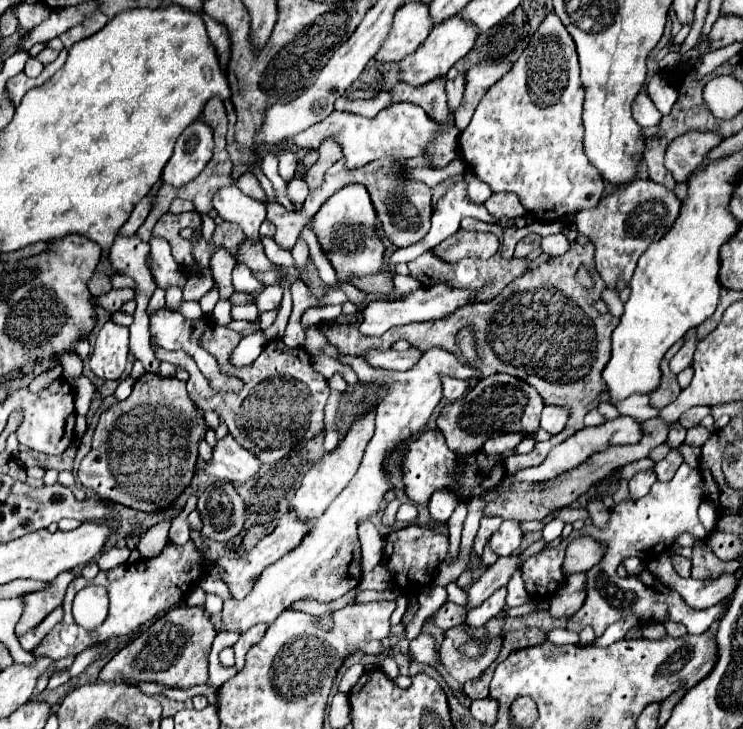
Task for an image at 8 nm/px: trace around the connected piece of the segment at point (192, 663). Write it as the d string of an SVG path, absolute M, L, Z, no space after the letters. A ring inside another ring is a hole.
M180 605L152 623L132 643L118 651L100 671L98 681L126 683L126 679L142 683L162 683L166 687L192 689L208 683L208 653L214 641L214 625L204 607Z

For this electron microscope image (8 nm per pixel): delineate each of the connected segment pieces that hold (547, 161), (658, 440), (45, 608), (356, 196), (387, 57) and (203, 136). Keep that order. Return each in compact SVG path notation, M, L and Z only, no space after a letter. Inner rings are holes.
M550 13L514 67L488 89L476 107L470 125L458 137L460 157L478 179L490 185L494 193L514 191L524 209L530 211L538 221L556 221L570 213L596 207L602 199L604 183L582 151L582 105L584 87L580 83L576 45L572 43L572 37L562 21Z
M654 417L654 419L644 421L642 425L644 425L644 435L636 445L610 447L606 451L590 455L584 463L580 463L580 467L576 467L572 471L564 471L564 475L558 475L556 479L550 479L550 481L544 481L544 483L516 483L508 493L502 493L496 501L492 501L484 509L484 515L500 515L502 519L532 521L532 519L544 519L546 515L552 513L552 509L568 507L580 495L584 495L592 487L592 483L596 483L604 475L610 475L612 471L616 471L616 469L620 469L620 467L624 467L624 465L628 465L632 461L648 457L652 453L652 449L656 449L658 445L662 445L666 441L668 431L670 431L670 423L662 421L660 417Z
M66 571L66 573L60 573L52 585L44 591L36 591L36 593L28 593L24 595L24 613L16 625L16 637L20 637L22 633L38 627L44 617L54 609L58 607L62 601L64 601L64 595L66 595L66 587L68 583L74 579L76 575L72 571Z
M348 183L342 191L336 191L314 215L312 229L318 237L320 247L328 255L332 267L340 281L360 279L366 275L376 275L384 267L384 241L378 229L376 209L372 207L372 199L364 185Z
M408 1L400 11L396 11L392 31L382 45L382 49L376 53L378 61L400 61L404 55L410 55L416 51L420 43L428 37L428 33L434 29L434 23L430 19L430 7L420 1Z
M196 121L180 135L174 155L162 173L162 183L172 187L184 187L190 183L212 157L212 129L204 121Z

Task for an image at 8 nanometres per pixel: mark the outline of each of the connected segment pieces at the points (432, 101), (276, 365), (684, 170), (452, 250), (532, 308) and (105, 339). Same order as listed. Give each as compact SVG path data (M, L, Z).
M442 75L440 79L434 79L432 83L426 83L424 87L408 87L406 83L398 83L392 89L394 101L410 101L414 105L420 105L434 121L448 123L450 113L448 113L446 95L444 95L444 83L446 83L446 75Z
M212 329L204 335L206 351L210 351L226 373L240 377L246 385L240 393L226 393L226 395L214 395L210 391L210 385L206 377L198 371L194 359L186 355L184 351L164 351L162 347L152 345L152 351L156 359L170 361L174 365L184 367L190 373L188 379L188 393L190 399L196 403L202 411L216 411L218 417L226 423L230 435L256 459L262 463L274 463L280 461L286 453L290 453L296 445L320 435L324 429L324 405L330 395L330 387L318 371L312 367L310 355L302 347L286 347L282 339L268 341L268 345L262 349L258 359L252 365L246 367L234 367L230 363L230 355L234 347L240 343L242 335L232 329Z
M690 131L676 137L666 151L666 169L672 171L677 183L686 182L698 168L704 155L720 143L716 131Z
M458 231L448 237L448 243L438 245L434 251L440 259L448 263L456 263L464 257L480 257L490 259L498 251L498 237L492 233L466 233Z
M566 227L564 233L570 237L570 251L562 257L552 259L552 263L538 265L526 271L522 277L514 279L496 299L488 303L472 303L460 307L452 315L446 315L438 321L424 321L424 323L408 323L400 327L388 329L382 337L364 337L358 333L362 313L354 315L340 315L338 319L326 321L322 331L332 345L338 347L340 353L348 355L364 355L364 351L380 349L388 351L392 343L406 339L410 345L428 351L432 347L442 347L454 355L460 355L454 337L456 333L472 325L476 329L476 343L478 343L478 363L474 363L482 377L494 373L508 373L526 383L530 383L544 399L546 405L570 407L568 427L562 433L550 437L544 443L536 443L528 455L508 455L504 459L506 473L516 473L526 467L540 465L552 447L560 441L568 439L576 431L584 429L584 415L598 405L598 393L606 389L600 373L610 359L610 335L618 325L618 319L610 313L600 313L594 303L600 299L600 293L586 291L574 281L574 273L580 263L594 267L594 247L582 233Z
M112 319L98 333L94 353L90 357L92 371L102 379L120 379L128 357L128 327L116 325Z

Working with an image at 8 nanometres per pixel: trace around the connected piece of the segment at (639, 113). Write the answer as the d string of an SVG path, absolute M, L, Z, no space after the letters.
M640 93L634 103L632 103L632 113L634 119L642 125L642 127L656 127L662 119L662 113L656 109L654 101L648 97L648 93Z

